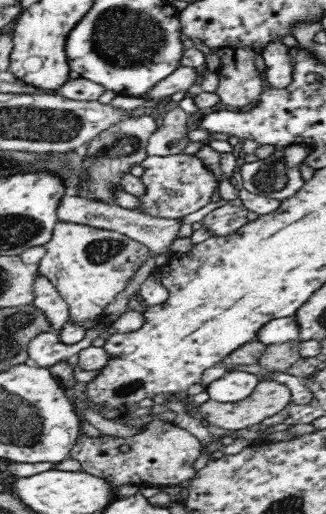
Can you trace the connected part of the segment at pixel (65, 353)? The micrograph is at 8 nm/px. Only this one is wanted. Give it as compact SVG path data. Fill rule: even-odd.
M53 332L37 335L28 345L28 358L33 359L37 367L48 369L59 361L67 361L74 353L74 348L66 345Z

